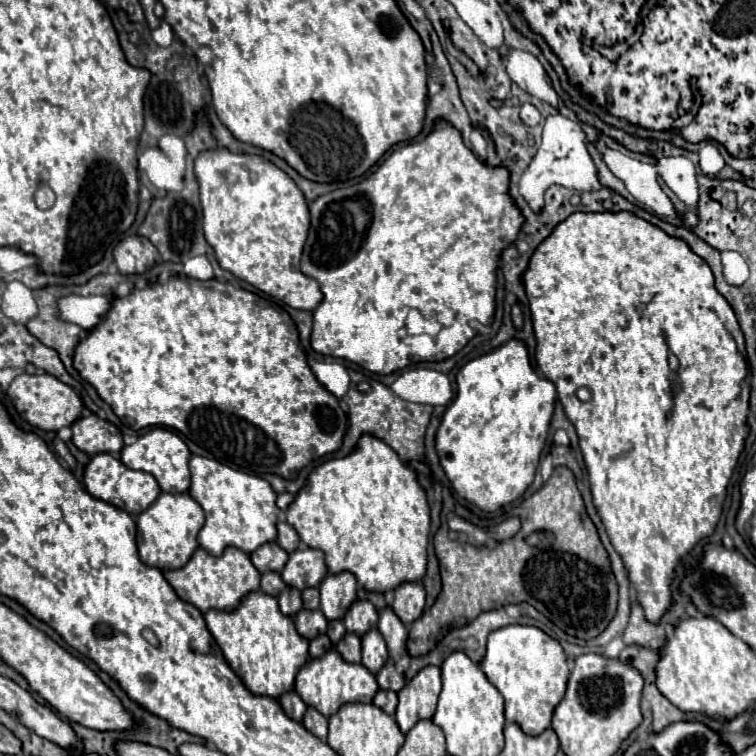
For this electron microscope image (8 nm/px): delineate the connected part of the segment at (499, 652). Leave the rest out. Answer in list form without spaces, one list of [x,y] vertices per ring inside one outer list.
[[[512,624],[494,630],[488,636],[484,674],[506,700],[506,720],[518,724],[524,734],[538,736],[550,726],[554,708],[564,698],[570,670],[560,642],[544,634],[540,628]]]

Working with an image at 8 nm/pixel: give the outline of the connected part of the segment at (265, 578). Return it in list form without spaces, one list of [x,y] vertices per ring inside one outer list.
[[[266,572],[262,574],[262,592],[270,594],[270,596],[278,596],[282,590],[286,588],[286,584],[282,582],[282,578],[276,572]]]

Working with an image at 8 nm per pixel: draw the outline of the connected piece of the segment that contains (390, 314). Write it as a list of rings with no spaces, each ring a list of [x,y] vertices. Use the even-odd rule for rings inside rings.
[[[438,120],[436,128],[432,134],[428,134],[422,142],[412,142],[412,144],[404,144],[398,146],[390,156],[386,156],[382,160],[382,164],[376,168],[376,172],[372,172],[368,178],[364,178],[362,182],[350,186],[350,188],[340,188],[334,192],[328,192],[320,198],[316,198],[310,204],[310,216],[312,216],[312,228],[304,246],[304,254],[302,254],[302,272],[310,278],[314,278],[324,294],[322,304],[314,310],[314,328],[312,328],[312,348],[314,352],[322,354],[322,356],[334,356],[334,358],[342,358],[348,362],[358,364],[360,368],[368,370],[368,372],[376,372],[376,374],[392,374],[398,372],[410,364],[418,364],[418,362],[440,362],[452,357],[458,350],[462,350],[468,340],[478,332],[478,326],[486,326],[490,324],[492,316],[494,316],[494,296],[496,296],[496,268],[498,268],[498,256],[502,254],[502,250],[506,246],[510,246],[518,232],[520,226],[524,222],[520,210],[516,208],[514,200],[508,196],[508,172],[504,168],[492,168],[484,162],[480,162],[470,148],[464,146],[460,132],[444,122]],[[410,308],[420,308],[422,314],[438,314],[438,321],[442,323],[442,330],[434,338],[430,336],[408,336],[406,328],[404,328],[404,320]]]

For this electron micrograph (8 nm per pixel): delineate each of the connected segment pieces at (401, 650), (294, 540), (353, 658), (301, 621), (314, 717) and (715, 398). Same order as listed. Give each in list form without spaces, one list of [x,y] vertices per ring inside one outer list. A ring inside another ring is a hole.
[[[386,608],[386,610],[380,612],[378,630],[380,630],[382,638],[386,640],[388,654],[390,654],[392,660],[398,660],[400,656],[406,654],[408,630],[406,630],[406,626],[400,622],[400,618],[398,618],[390,608]]]
[[[284,520],[278,522],[278,540],[276,540],[276,542],[278,542],[280,548],[284,548],[286,552],[294,552],[294,550],[298,550],[298,548],[302,546],[296,530],[294,530],[288,522],[284,522]]]
[[[346,634],[338,644],[336,644],[336,652],[346,660],[346,662],[360,662],[360,638],[356,634]]]
[[[300,610],[294,616],[294,624],[296,624],[298,634],[306,640],[326,634],[326,628],[328,628],[328,620],[324,618],[324,614],[320,610]]]
[[[308,708],[302,724],[304,724],[304,728],[306,728],[310,734],[314,734],[314,736],[320,738],[320,740],[326,740],[326,736],[328,736],[328,720],[326,720],[318,710]]]
[[[578,212],[578,214],[568,216],[564,222],[560,222],[554,228],[554,232],[532,254],[530,266],[524,274],[524,286],[526,286],[530,310],[532,310],[532,324],[534,324],[534,336],[536,336],[536,364],[540,372],[550,382],[554,382],[558,398],[564,406],[564,412],[576,428],[578,444],[580,444],[586,470],[588,470],[592,502],[598,510],[598,516],[606,528],[606,534],[614,550],[620,554],[624,562],[628,582],[634,590],[638,604],[644,610],[644,618],[652,624],[660,624],[662,616],[674,604],[670,582],[674,580],[676,566],[680,564],[682,556],[686,556],[702,538],[712,536],[722,516],[726,488],[734,472],[734,466],[738,462],[738,456],[744,450],[744,440],[750,432],[746,424],[750,390],[748,386],[740,386],[748,374],[746,348],[744,348],[744,336],[740,332],[736,314],[732,306],[726,302],[726,298],[714,288],[714,276],[708,264],[700,256],[696,256],[686,246],[686,242],[682,242],[680,238],[670,238],[666,232],[634,216],[632,212],[602,212],[602,214]],[[582,386],[588,388],[592,394],[588,402],[582,402],[576,396],[576,390]]]

